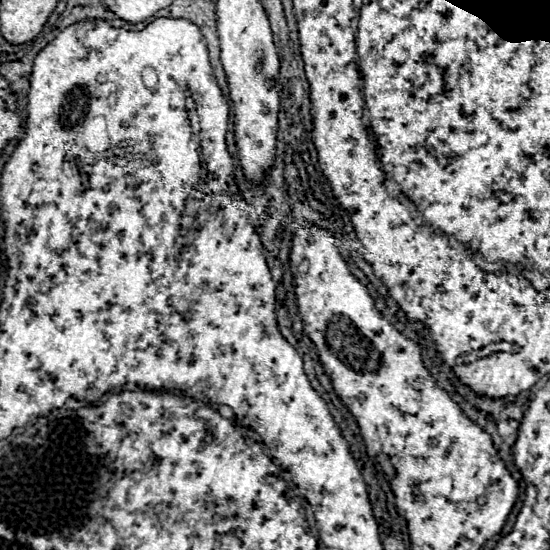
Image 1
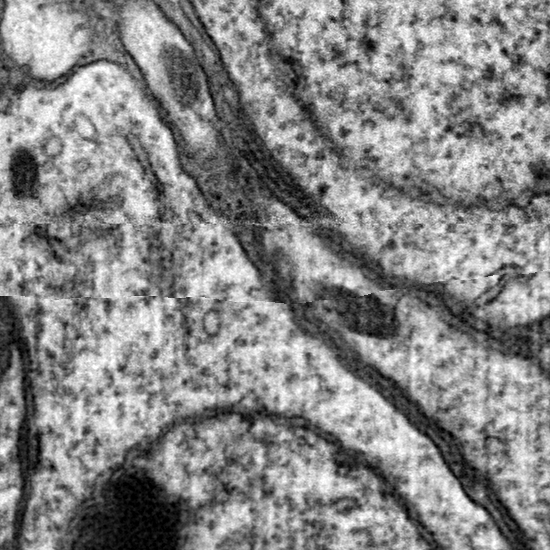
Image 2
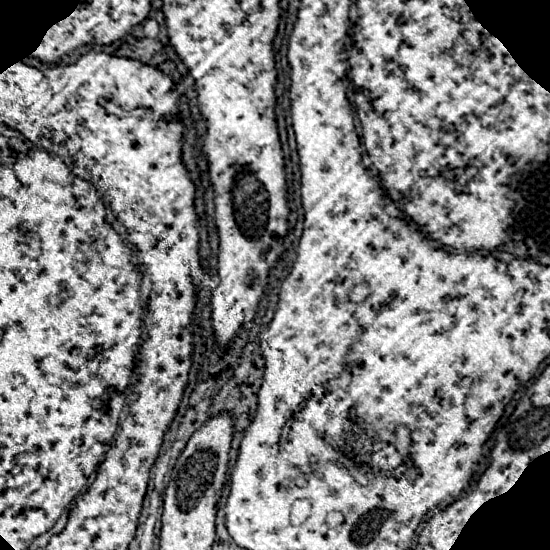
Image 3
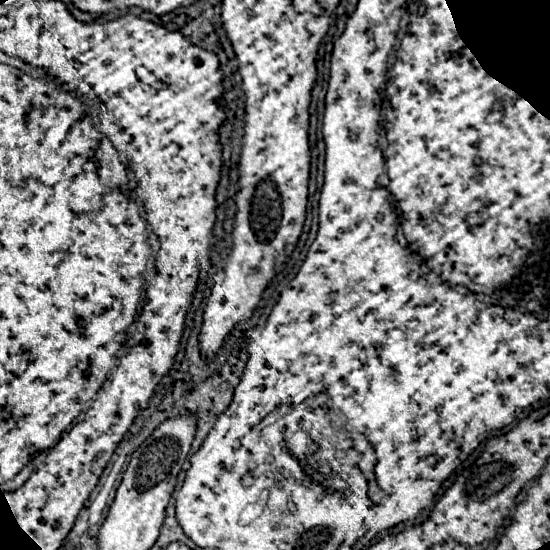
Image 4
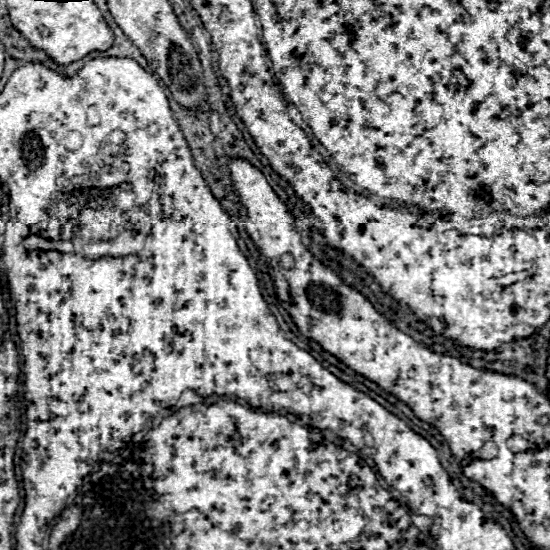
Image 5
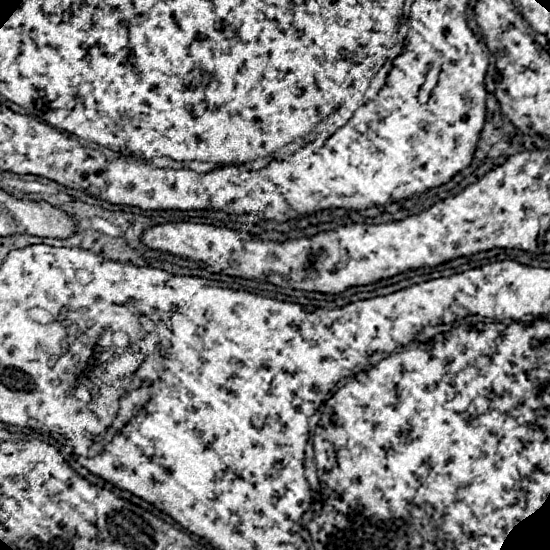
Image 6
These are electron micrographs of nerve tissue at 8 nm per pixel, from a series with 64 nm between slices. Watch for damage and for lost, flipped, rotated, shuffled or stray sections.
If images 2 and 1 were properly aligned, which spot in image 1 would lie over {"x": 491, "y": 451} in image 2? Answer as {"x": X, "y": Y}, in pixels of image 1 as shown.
{"x": 416, "y": 509}

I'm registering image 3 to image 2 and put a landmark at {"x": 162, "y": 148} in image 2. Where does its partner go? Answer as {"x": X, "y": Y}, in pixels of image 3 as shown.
{"x": 258, "y": 440}

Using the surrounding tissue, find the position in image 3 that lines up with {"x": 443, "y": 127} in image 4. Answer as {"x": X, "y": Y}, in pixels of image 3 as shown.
{"x": 411, "y": 97}

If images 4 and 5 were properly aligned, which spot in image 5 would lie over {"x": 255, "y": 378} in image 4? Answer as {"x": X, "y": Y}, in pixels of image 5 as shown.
{"x": 200, "y": 201}

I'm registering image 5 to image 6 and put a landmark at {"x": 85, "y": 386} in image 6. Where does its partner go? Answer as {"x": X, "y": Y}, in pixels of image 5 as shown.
{"x": 69, "y": 198}

